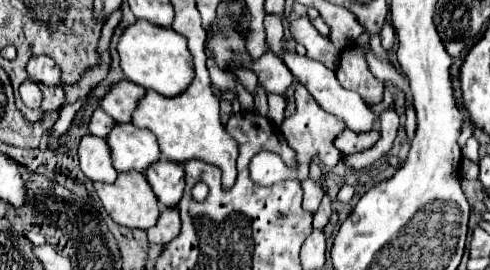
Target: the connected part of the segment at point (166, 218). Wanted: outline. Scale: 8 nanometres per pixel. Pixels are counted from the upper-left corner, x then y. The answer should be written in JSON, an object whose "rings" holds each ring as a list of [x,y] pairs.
{"rings":[[[165,207],[159,215],[159,221],[151,229],[147,229],[147,237],[151,243],[165,245],[171,239],[175,239],[175,235],[179,235],[179,227],[181,227],[181,221],[179,221],[177,209]]]}

